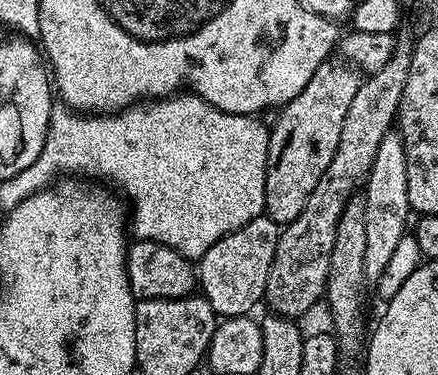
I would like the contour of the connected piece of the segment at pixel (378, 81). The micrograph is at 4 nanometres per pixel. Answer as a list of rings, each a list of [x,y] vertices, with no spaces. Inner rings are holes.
[[[401,35],[396,36],[393,52],[391,53],[391,61],[387,61],[387,65],[383,65],[383,69],[379,69],[379,73],[362,78],[359,89],[355,93],[355,98],[351,101],[351,109],[347,109],[347,117],[343,117],[343,133],[339,133],[339,149],[335,149],[335,157],[331,157],[331,165],[327,165],[327,173],[323,173],[323,177],[319,181],[319,185],[315,185],[315,189],[311,193],[311,197],[307,197],[307,205],[303,205],[303,213],[299,213],[299,217],[295,217],[295,221],[284,224],[281,236],[277,242],[275,249],[275,257],[271,261],[271,273],[267,273],[267,289],[265,290],[264,302],[269,303],[268,310],[275,315],[286,315],[288,319],[294,321],[300,320],[300,315],[305,315],[318,302],[319,304],[325,298],[325,286],[327,285],[327,269],[331,265],[331,245],[335,245],[335,229],[339,229],[339,217],[343,217],[343,209],[347,205],[347,201],[355,194],[355,192],[364,184],[365,178],[369,176],[371,165],[375,161],[375,152],[379,150],[379,141],[383,141],[383,137],[394,126],[397,118],[397,110],[399,109],[399,101],[403,97],[403,85],[407,85],[407,73],[411,73],[411,57],[413,56],[414,36]]]

